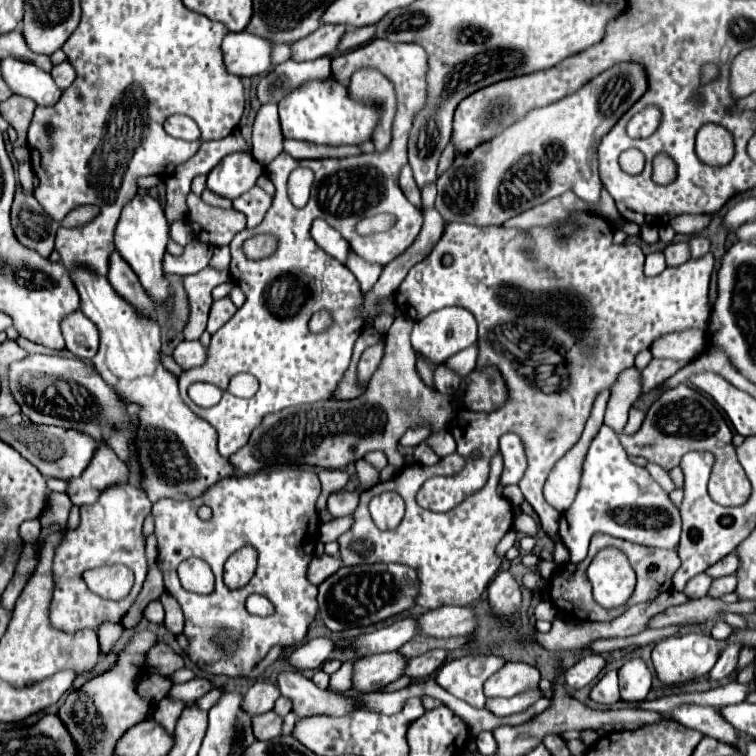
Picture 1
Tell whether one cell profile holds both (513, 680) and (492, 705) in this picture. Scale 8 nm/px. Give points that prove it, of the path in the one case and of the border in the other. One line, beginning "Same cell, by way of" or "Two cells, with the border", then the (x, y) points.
Two cells, with the border (487, 699), (513, 698), (514, 696), (517, 696), (518, 694), (524, 692), (539, 690)

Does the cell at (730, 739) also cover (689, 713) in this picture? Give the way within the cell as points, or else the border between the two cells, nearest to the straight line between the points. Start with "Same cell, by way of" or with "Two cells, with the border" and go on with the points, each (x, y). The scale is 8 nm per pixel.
Same cell, by way of (711, 719)

